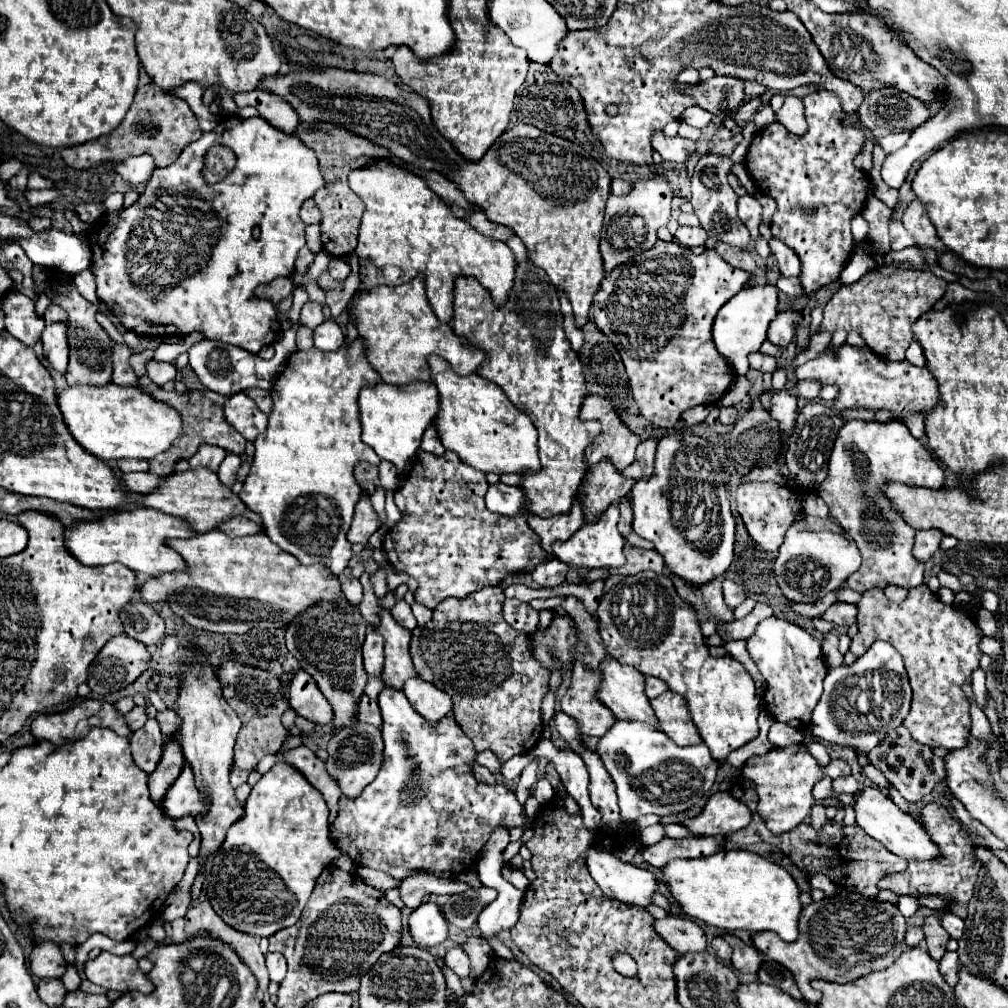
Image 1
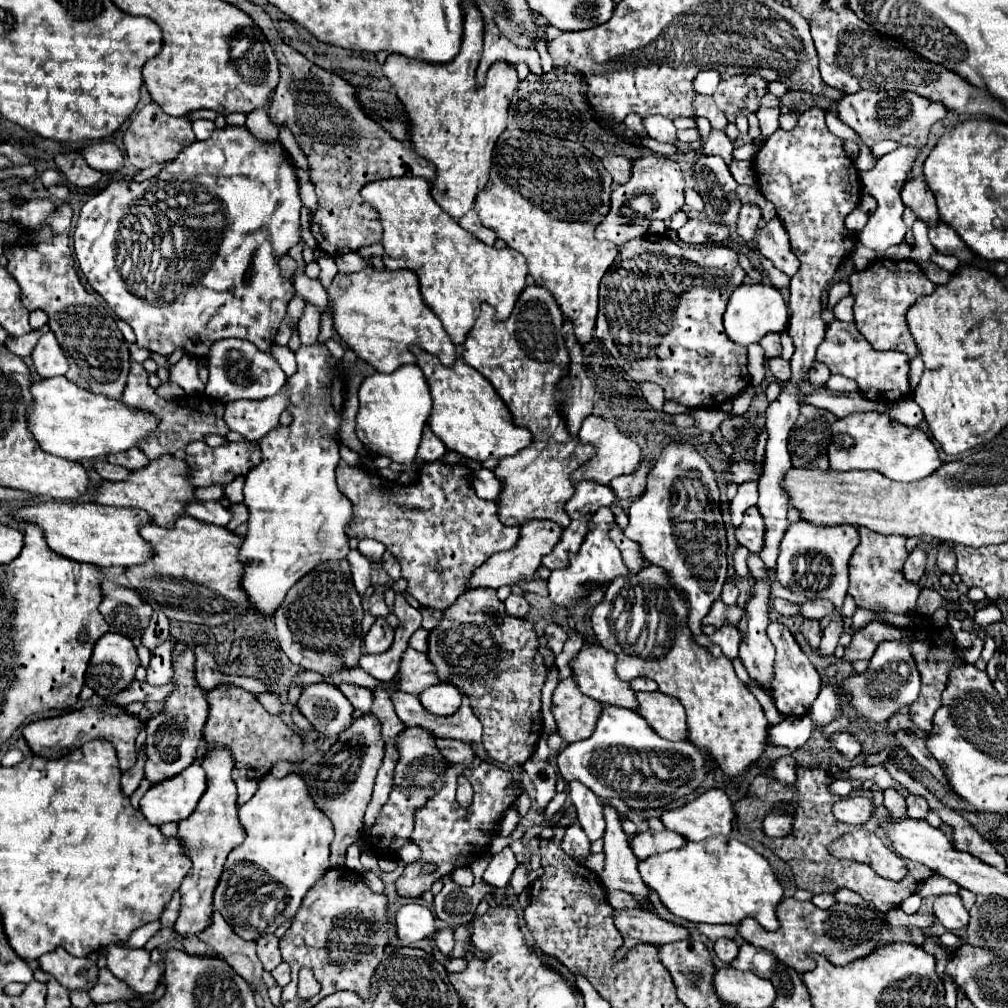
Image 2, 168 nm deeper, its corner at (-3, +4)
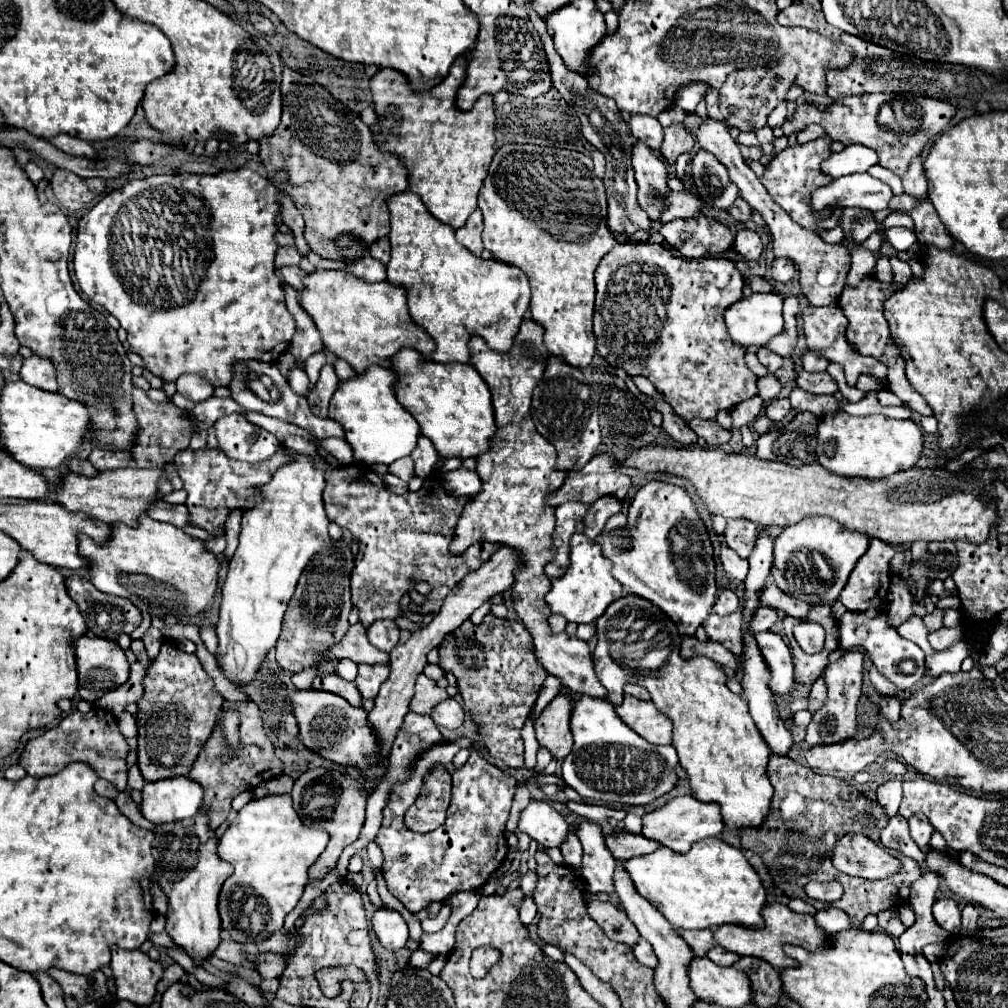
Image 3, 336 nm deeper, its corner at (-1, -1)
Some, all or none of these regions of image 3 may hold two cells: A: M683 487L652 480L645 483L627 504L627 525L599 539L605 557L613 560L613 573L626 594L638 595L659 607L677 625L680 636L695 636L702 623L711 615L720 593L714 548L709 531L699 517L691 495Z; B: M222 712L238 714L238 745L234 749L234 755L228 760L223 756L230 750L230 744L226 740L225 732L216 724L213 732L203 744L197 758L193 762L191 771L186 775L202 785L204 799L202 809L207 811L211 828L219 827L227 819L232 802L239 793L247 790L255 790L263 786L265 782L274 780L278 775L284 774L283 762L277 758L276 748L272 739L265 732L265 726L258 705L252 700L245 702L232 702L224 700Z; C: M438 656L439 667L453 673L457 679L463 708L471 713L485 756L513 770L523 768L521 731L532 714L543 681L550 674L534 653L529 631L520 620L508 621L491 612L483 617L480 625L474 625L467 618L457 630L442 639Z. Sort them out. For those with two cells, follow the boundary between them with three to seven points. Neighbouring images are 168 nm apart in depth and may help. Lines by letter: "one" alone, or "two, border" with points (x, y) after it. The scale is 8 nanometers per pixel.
A: one
B: one
C: one

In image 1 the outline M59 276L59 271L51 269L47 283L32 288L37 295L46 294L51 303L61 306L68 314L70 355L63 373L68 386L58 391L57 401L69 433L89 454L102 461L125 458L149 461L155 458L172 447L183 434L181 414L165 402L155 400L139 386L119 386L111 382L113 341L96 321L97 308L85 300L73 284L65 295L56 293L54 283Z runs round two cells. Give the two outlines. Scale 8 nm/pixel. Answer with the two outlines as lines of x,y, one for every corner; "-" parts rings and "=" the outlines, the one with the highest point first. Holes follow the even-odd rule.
51,269
49,271
49,279
44,286
32,286
35,294
46,294
50,302
61,306
67,312
67,323
70,337
68,342
70,345
69,363
66,372
66,382
69,386
78,385
94,385
104,386
112,381
112,347
113,341
110,336
104,332
104,328
96,321
97,308
90,304
84,297
77,292
77,288
72,284
69,291
65,294
59,294
54,291
54,283
60,276
59,271
=
115,382
104,386
68,385
65,389
58,391
57,401
69,433
89,454
94,454
102,461
117,461
125,458
140,458
149,461
172,447
172,443
180,438
184,430
178,410
165,402
155,400
150,393
143,391
139,386
119,386

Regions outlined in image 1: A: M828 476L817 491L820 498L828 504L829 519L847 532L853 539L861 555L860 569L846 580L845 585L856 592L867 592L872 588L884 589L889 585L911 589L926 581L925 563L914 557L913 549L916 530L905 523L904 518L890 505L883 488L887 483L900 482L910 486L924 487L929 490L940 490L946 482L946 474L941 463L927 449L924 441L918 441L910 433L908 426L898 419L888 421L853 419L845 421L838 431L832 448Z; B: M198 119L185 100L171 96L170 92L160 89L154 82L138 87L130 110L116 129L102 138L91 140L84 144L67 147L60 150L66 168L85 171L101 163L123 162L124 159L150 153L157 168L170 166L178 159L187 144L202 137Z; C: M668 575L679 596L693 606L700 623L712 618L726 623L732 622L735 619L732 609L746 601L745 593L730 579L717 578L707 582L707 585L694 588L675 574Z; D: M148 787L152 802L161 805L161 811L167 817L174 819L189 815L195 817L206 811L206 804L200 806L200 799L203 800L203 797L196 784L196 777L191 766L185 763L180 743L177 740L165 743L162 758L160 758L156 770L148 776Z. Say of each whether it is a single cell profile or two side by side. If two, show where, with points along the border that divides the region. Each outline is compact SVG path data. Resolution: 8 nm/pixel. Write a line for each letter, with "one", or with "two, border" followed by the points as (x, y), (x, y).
A: one
B: one
C: two, border (722, 578), (720, 584), (723, 601), (731, 609)
D: two, border (184, 762), (181, 772), (164, 794), (161, 804)

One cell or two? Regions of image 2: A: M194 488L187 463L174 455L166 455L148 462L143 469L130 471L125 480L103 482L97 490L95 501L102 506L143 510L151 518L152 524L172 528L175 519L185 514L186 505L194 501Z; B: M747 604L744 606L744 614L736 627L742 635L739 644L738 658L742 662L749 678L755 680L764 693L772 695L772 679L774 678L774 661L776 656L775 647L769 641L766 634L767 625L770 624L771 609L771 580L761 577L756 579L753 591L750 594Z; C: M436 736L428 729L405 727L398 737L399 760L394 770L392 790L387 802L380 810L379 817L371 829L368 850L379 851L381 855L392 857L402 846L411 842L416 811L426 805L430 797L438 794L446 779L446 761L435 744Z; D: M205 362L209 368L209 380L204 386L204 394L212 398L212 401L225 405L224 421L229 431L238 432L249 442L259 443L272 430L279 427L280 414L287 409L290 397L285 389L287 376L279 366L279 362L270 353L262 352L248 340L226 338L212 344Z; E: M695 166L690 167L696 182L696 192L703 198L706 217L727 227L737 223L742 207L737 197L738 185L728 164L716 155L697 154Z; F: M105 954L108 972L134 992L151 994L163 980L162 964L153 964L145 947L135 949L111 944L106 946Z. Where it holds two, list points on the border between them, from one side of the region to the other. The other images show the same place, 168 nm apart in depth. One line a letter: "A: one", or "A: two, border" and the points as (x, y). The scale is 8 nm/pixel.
A: one
B: one
C: one
D: two, border (284, 388), (260, 400), (235, 400), (225, 405)
E: one
F: one

